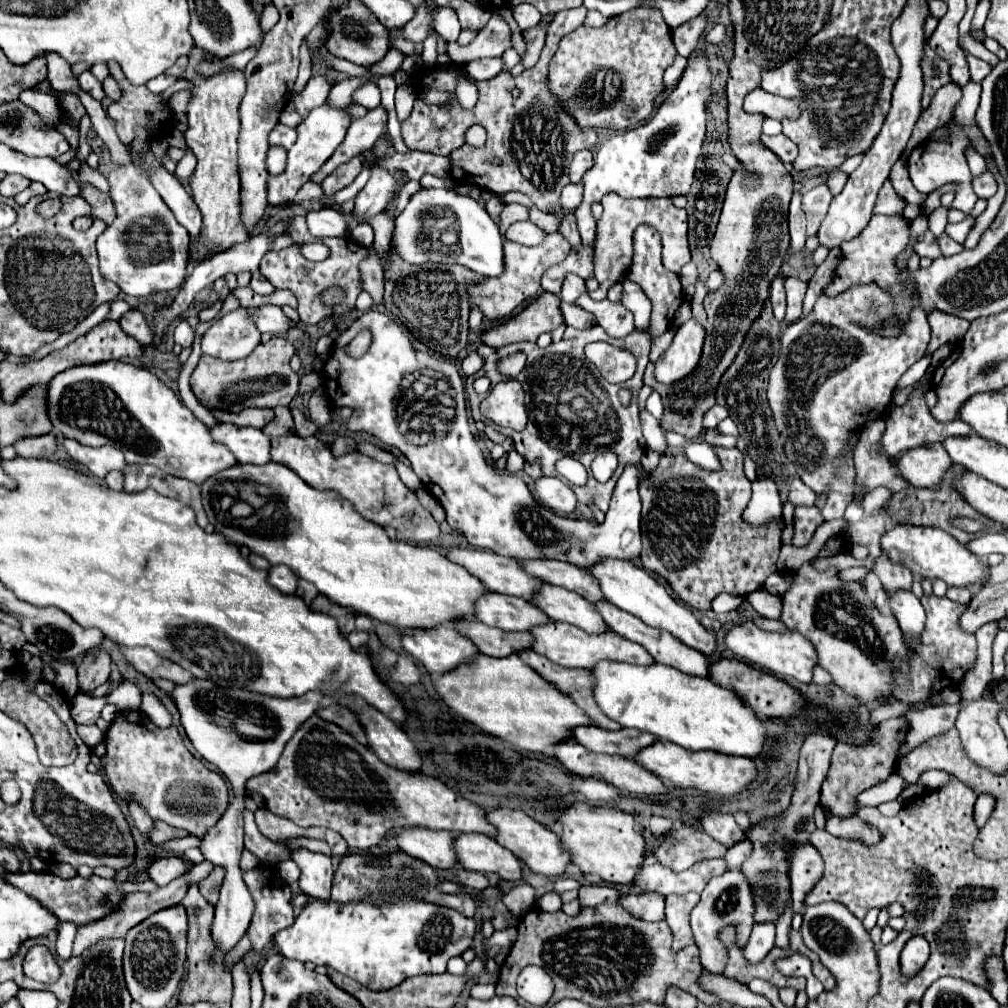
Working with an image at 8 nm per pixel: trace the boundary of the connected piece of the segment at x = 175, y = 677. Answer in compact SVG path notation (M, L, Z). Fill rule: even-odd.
M121 647L121 651L127 657L127 661L149 679L169 679L173 683L189 683L189 679L193 679L189 671L185 671L169 659L155 655L147 647Z

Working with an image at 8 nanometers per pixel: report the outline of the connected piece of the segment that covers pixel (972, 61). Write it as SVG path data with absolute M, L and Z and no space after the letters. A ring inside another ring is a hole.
M967 53L967 55L965 55L965 59L967 59L969 69L971 69L971 81L981 83L981 79L985 79L985 75L989 75L991 65L989 65L989 63L985 63L985 61L981 61L981 59L977 59L977 57L973 57L971 53Z

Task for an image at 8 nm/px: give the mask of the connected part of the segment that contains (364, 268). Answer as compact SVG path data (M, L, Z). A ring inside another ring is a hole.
M369 247L369 259L361 263L361 273L363 273L363 289L371 293L377 305L383 303L383 269L377 265L377 255L373 247Z

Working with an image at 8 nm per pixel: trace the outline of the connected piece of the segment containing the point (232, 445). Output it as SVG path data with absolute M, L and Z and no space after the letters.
M215 423L209 427L209 433L215 443L229 447L239 463L263 465L269 463L269 439L261 429L255 427L237 427L233 423Z

